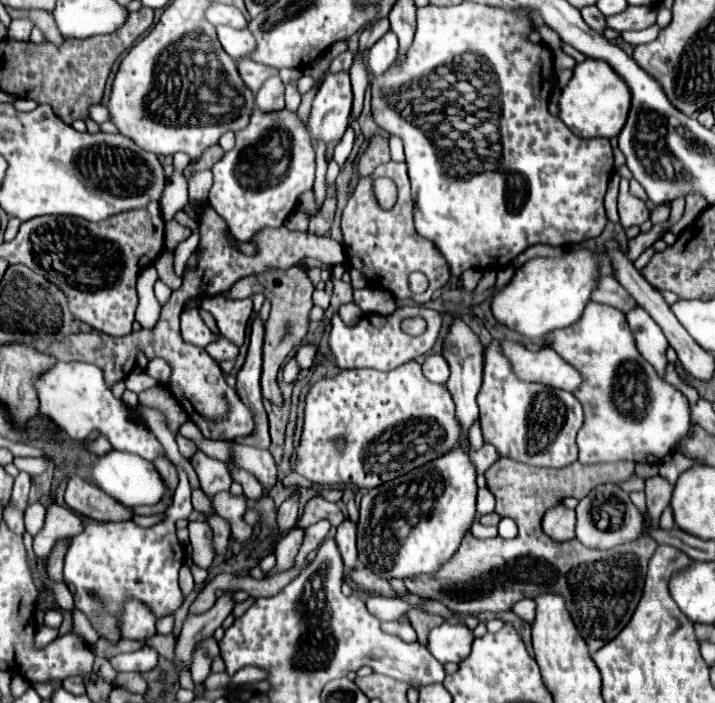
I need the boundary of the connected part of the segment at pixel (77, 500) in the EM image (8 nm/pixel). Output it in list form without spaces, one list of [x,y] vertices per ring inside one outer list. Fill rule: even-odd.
[[[72,476],[68,480],[64,500],[74,512],[98,522],[122,522],[134,516],[128,506],[112,500],[108,494],[94,488],[92,484],[86,484],[86,480],[78,476]]]

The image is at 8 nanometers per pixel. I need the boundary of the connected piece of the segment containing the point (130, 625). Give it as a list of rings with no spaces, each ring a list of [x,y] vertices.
[[[128,600],[128,604],[124,606],[120,628],[124,638],[132,638],[132,640],[144,640],[156,634],[152,612],[148,612],[148,608],[138,600]]]

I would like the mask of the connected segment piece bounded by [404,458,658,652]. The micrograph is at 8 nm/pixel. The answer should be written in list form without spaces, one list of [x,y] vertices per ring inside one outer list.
[[[498,458],[486,470],[486,482],[488,490],[496,498],[496,514],[508,516],[518,524],[516,538],[504,540],[496,536],[480,540],[472,536],[472,532],[466,532],[460,548],[448,564],[442,564],[432,576],[414,576],[404,580],[406,590],[428,600],[438,600],[458,614],[504,612],[522,598],[534,598],[548,590],[558,592],[566,598],[566,608],[590,652],[600,650],[604,644],[614,640],[632,618],[642,596],[646,564],[658,544],[646,532],[638,540],[612,550],[590,550],[582,544],[574,546],[574,540],[552,540],[546,532],[542,532],[540,520],[548,508],[562,502],[566,496],[582,498],[598,484],[614,482],[614,478],[628,478],[632,472],[632,462],[574,462],[564,468],[532,468],[516,460]]]

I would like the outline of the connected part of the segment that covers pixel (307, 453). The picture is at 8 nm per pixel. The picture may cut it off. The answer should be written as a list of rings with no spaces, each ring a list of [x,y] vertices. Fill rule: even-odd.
[[[416,360],[390,372],[340,370],[334,378],[318,380],[306,396],[296,472],[316,484],[354,484],[370,490],[442,456],[460,440],[450,392],[428,382]],[[336,436],[346,438],[344,452],[334,448]]]

